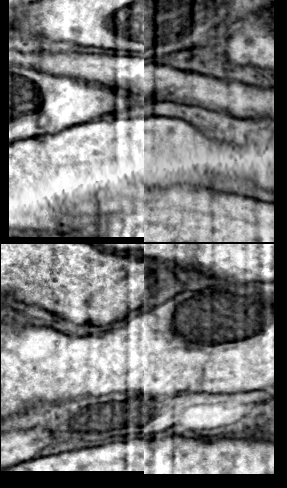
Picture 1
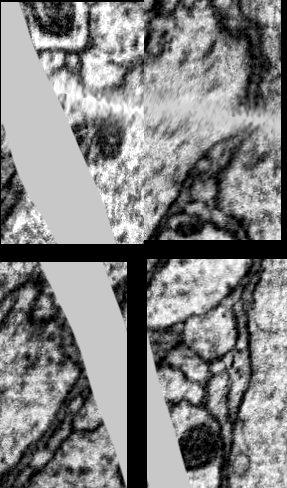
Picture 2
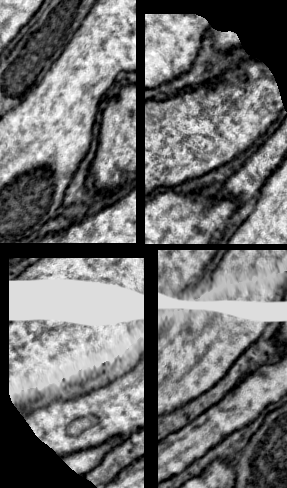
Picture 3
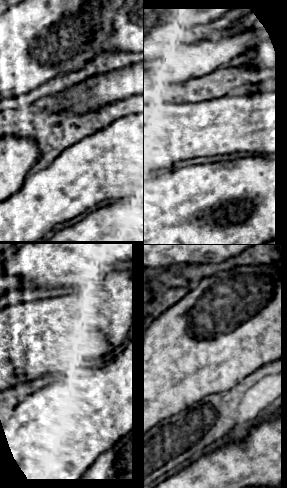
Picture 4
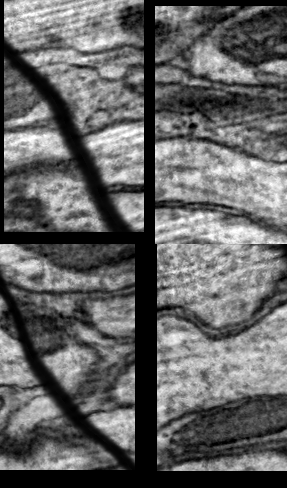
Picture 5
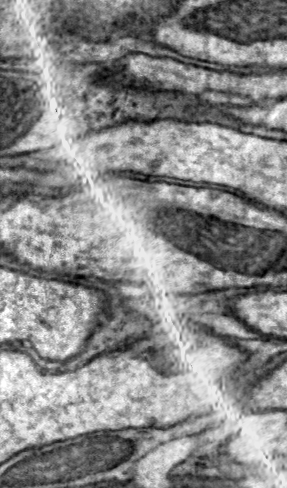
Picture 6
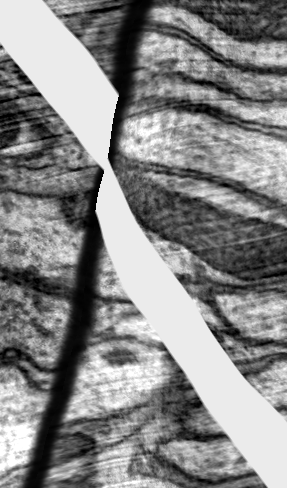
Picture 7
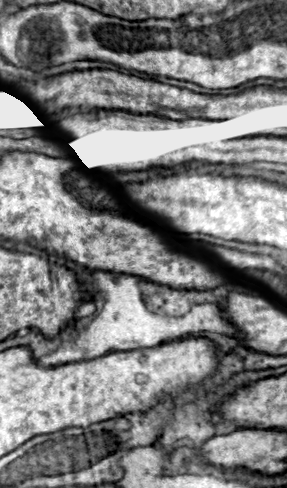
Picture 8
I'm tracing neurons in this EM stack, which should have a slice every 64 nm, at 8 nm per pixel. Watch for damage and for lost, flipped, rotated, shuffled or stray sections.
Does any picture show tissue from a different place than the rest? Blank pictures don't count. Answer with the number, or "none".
2

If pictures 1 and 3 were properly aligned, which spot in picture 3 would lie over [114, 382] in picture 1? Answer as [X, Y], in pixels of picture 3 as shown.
[59, 76]

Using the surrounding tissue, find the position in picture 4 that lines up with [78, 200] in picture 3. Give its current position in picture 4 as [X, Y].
[178, 281]

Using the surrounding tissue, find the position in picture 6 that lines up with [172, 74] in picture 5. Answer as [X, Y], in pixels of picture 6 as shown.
[166, 52]

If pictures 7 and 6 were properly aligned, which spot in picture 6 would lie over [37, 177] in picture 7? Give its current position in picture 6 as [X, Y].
[42, 169]

